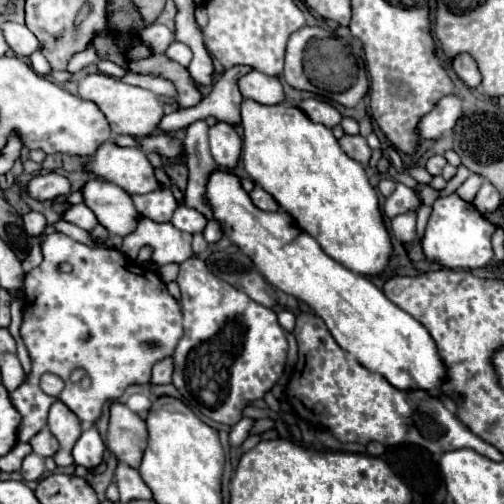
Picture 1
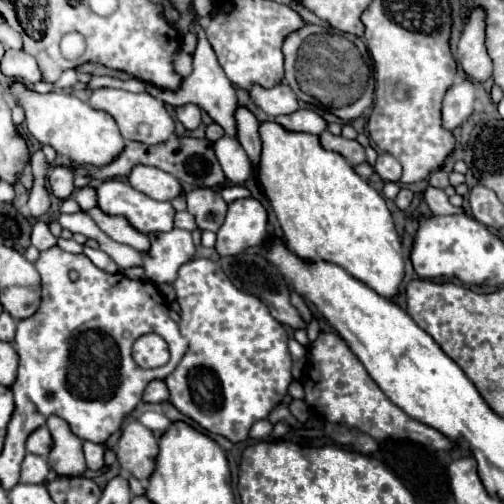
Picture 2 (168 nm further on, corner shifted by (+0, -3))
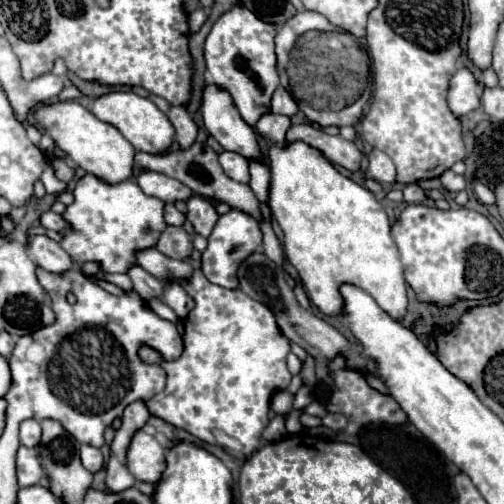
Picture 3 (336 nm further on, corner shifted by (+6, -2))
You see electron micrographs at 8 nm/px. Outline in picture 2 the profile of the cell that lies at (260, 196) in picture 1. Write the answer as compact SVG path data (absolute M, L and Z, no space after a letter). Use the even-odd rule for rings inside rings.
M242 198L228 204L226 220L216 232L220 256L234 256L248 246L258 246L268 234L268 212L256 198Z

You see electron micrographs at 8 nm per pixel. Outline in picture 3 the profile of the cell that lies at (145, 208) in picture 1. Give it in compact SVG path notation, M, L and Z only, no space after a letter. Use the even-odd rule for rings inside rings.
M84 175L76 183L74 203L68 205L62 215L68 229L60 231L60 245L76 265L94 261L104 273L128 273L128 269L138 265L136 253L154 247L160 233L166 229L162 211L164 203L144 195L134 179L108 185L94 175Z

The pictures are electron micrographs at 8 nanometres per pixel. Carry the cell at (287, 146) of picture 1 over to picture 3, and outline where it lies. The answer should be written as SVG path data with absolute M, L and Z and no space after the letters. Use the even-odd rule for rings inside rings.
M296 141L288 147L272 145L268 153L268 161L270 161L270 171L272 171L270 209L284 231L284 251L288 255L288 261L298 269L310 303L316 305L324 315L342 317L344 299L340 295L340 285L350 283L354 287L360 287L368 295L372 295L374 301L392 319L402 323L406 315L406 307L408 307L406 281L402 273L404 269L398 255L398 247L390 233L388 215L382 209L382 205L376 201L374 193L354 183L352 179L340 175L322 157L320 151L312 149L310 145L302 141Z

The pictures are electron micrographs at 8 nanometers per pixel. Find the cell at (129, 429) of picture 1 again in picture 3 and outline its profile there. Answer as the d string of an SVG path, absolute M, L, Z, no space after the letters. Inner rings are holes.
M138 431L128 447L128 469L144 483L158 483L166 469L164 447L148 433Z

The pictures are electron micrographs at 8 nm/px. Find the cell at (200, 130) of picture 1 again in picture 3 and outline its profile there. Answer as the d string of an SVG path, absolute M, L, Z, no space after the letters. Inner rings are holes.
M198 195L190 197L186 201L186 205L188 205L188 215L186 217L194 225L194 231L202 237L208 237L212 233L216 221L218 221L218 213L216 213L214 205L208 199L198 197Z

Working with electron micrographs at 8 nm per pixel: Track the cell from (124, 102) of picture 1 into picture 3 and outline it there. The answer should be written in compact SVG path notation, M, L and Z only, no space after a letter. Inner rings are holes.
M114 91L114 93L94 99L92 113L100 121L114 125L138 151L164 153L174 141L174 129L172 129L172 123L168 121L168 117L150 99L140 97L132 91Z

